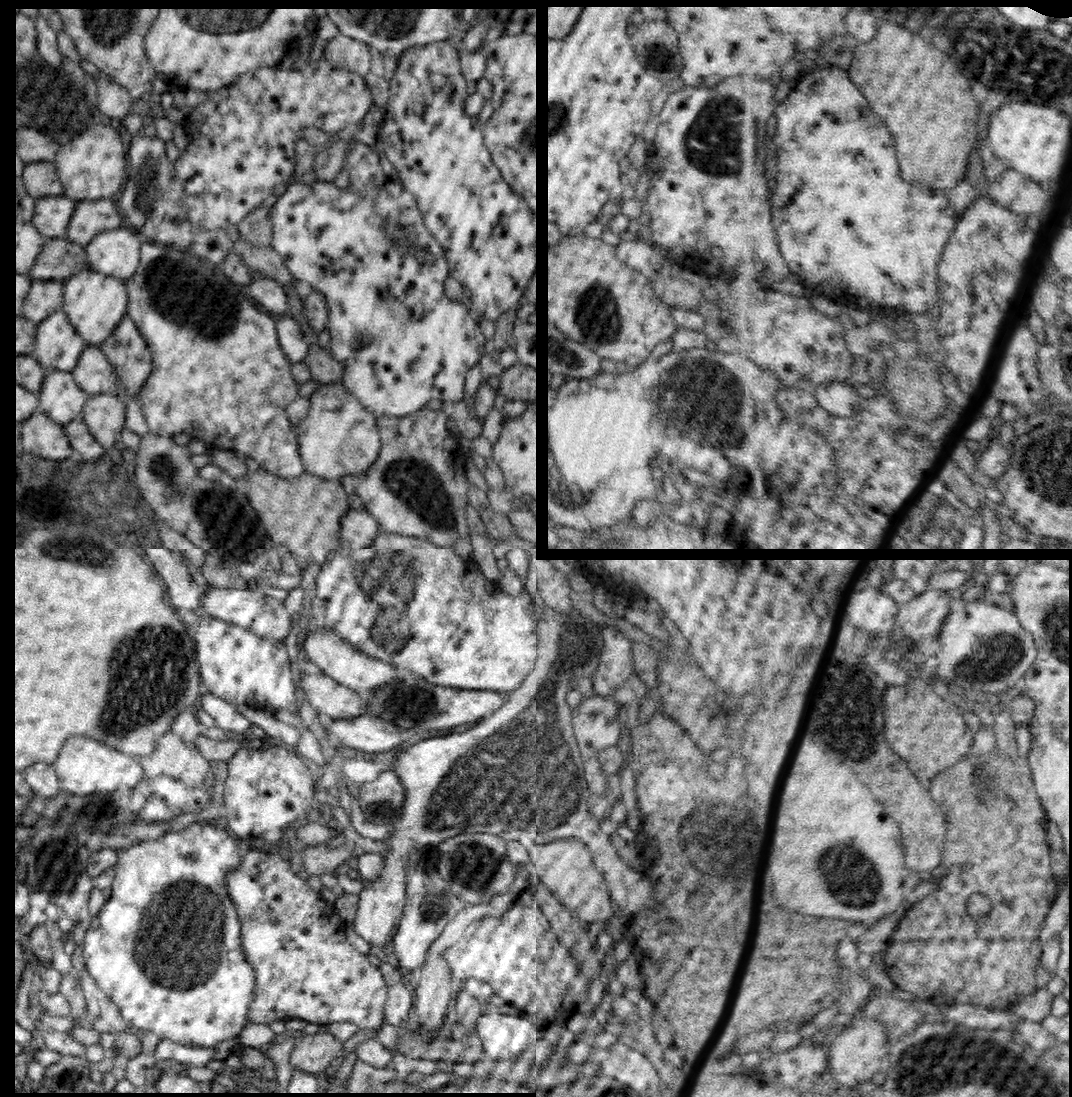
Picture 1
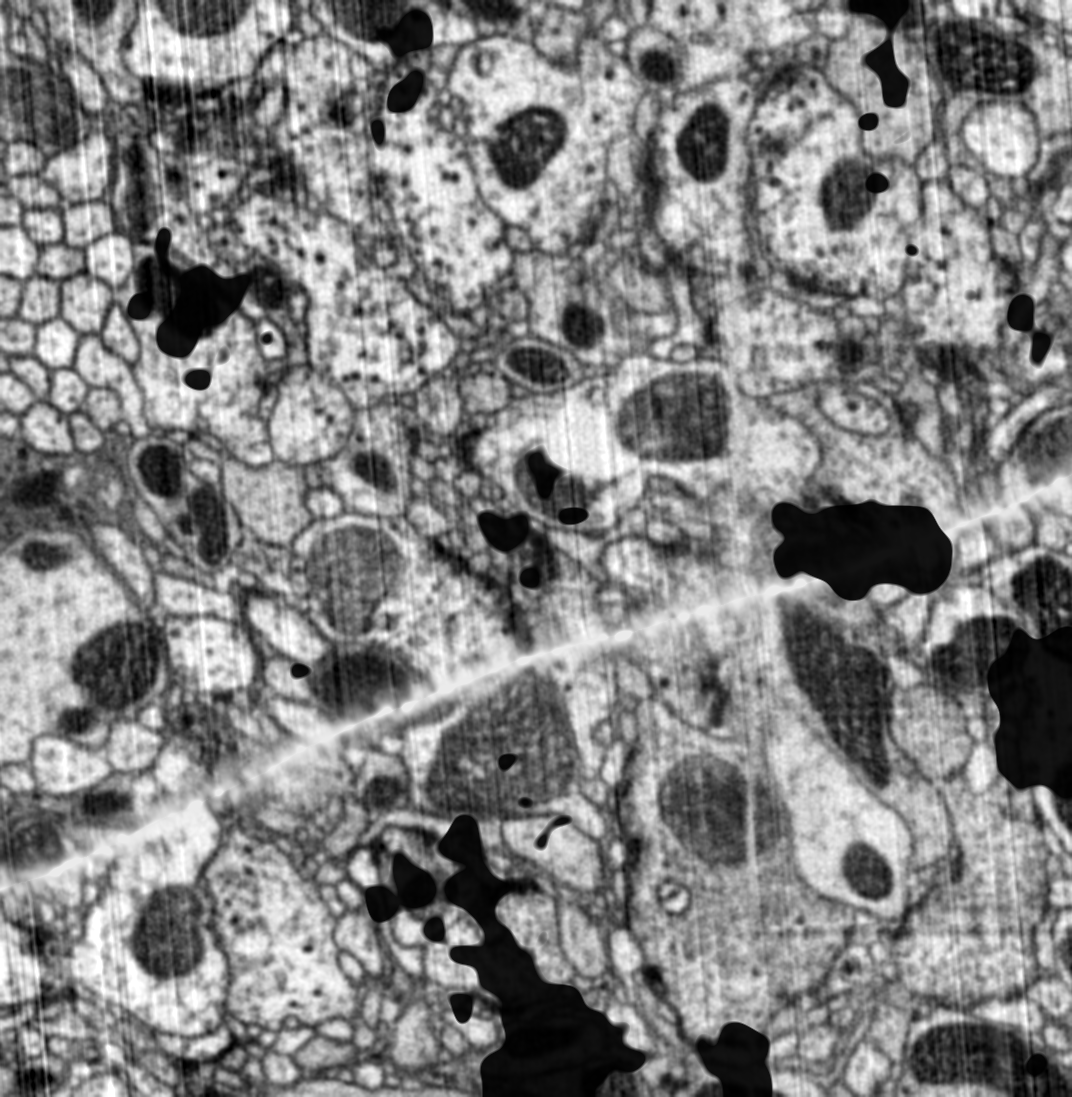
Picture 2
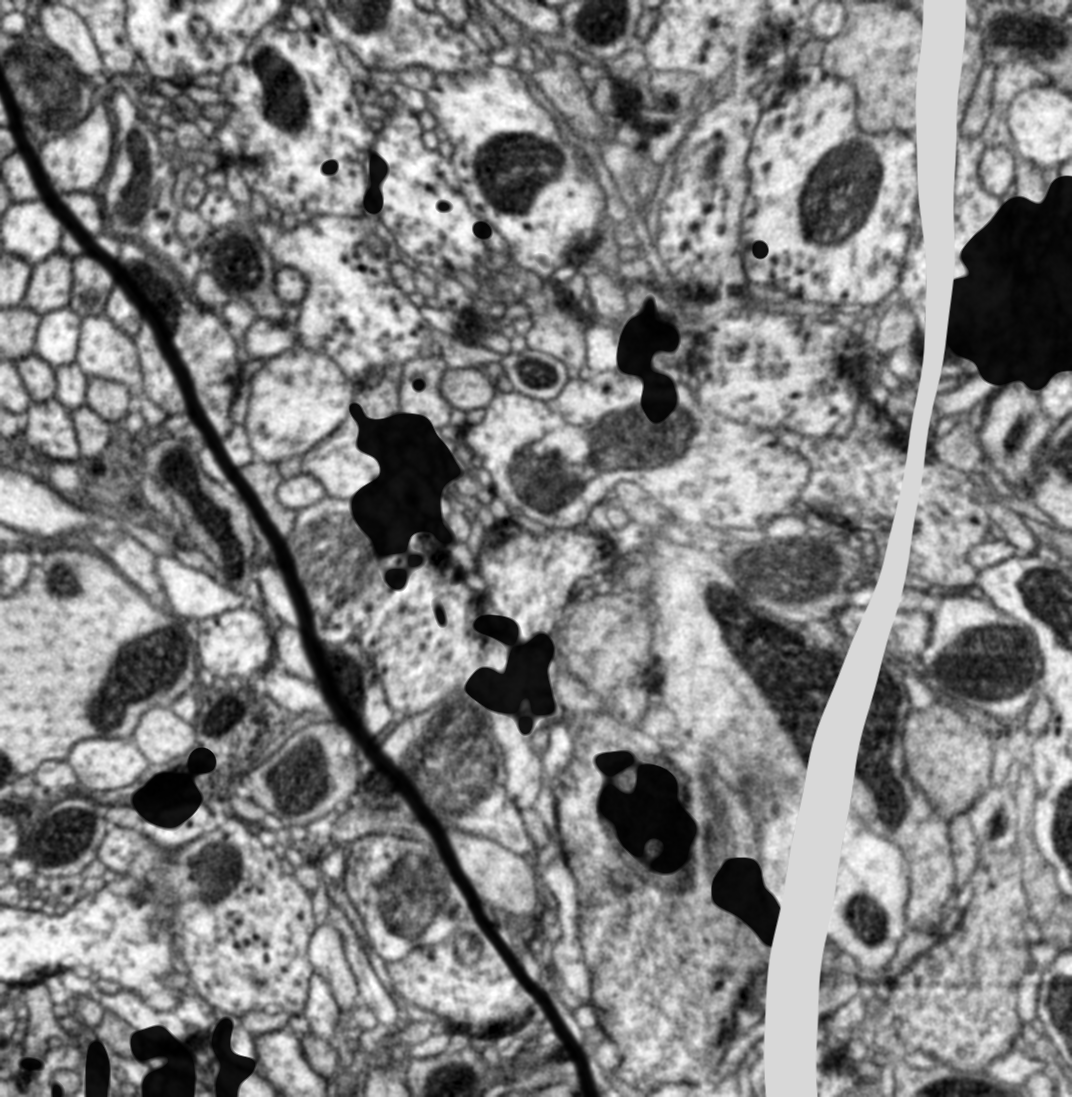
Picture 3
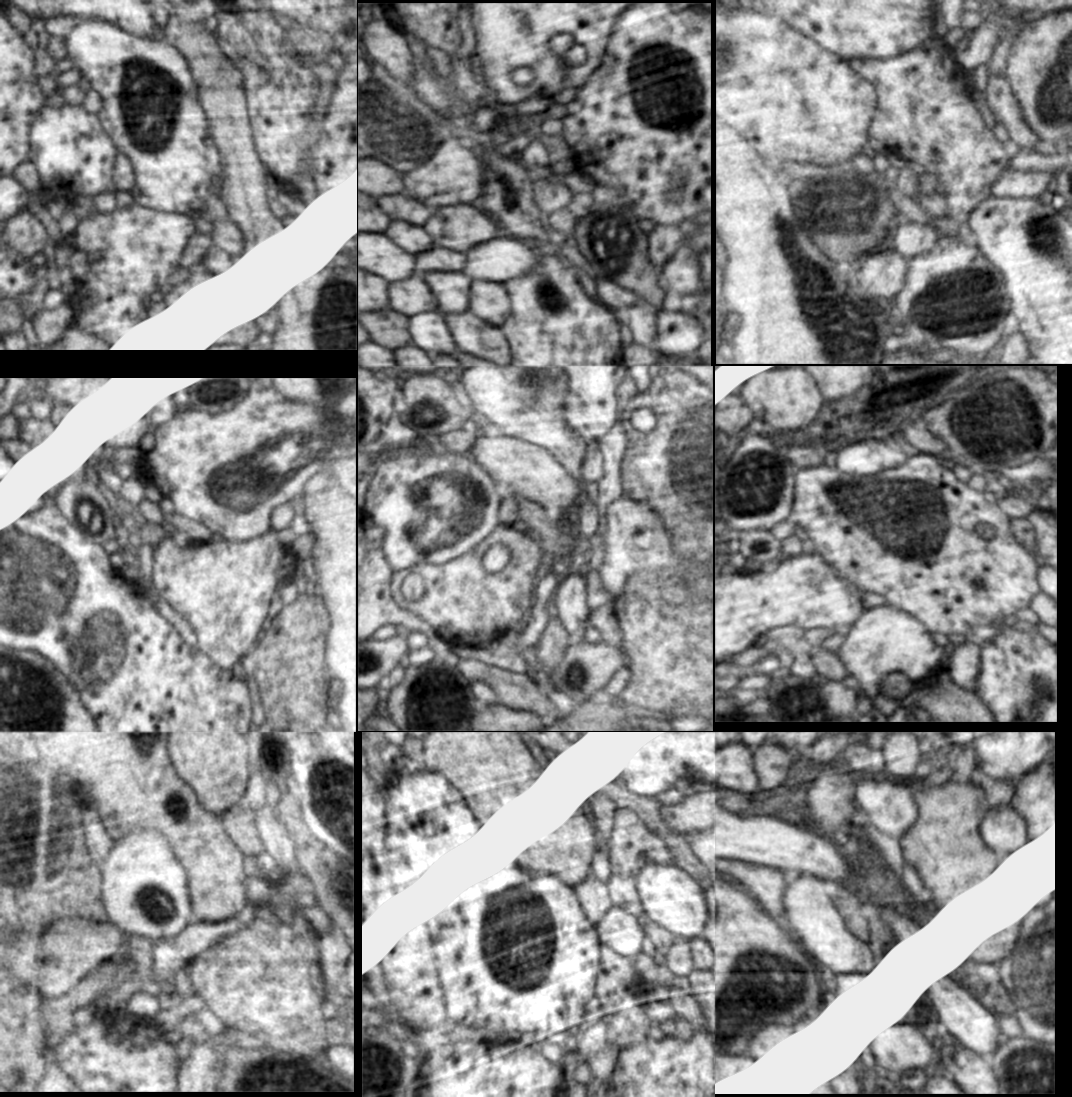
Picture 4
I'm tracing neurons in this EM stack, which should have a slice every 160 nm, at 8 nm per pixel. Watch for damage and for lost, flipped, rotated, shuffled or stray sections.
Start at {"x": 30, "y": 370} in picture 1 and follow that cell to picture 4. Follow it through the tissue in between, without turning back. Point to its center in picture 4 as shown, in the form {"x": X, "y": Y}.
{"x": 414, "y": 363}

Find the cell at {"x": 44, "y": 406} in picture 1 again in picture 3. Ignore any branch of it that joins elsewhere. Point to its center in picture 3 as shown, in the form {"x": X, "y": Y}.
{"x": 70, "y": 382}

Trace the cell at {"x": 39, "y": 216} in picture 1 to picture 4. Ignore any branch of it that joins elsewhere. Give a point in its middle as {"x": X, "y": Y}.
{"x": 410, "y": 238}

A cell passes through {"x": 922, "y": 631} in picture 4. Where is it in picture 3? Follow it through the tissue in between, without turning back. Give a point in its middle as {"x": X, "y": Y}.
{"x": 184, "y": 1029}

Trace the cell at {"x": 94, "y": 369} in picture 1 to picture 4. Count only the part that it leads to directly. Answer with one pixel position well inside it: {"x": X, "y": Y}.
{"x": 475, "y": 338}

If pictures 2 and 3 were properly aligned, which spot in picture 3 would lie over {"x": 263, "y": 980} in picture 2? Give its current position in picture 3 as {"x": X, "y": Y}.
{"x": 240, "y": 975}

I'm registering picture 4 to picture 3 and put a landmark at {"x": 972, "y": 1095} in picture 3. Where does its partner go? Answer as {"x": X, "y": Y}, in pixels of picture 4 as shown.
{"x": 289, "y": 1075}

